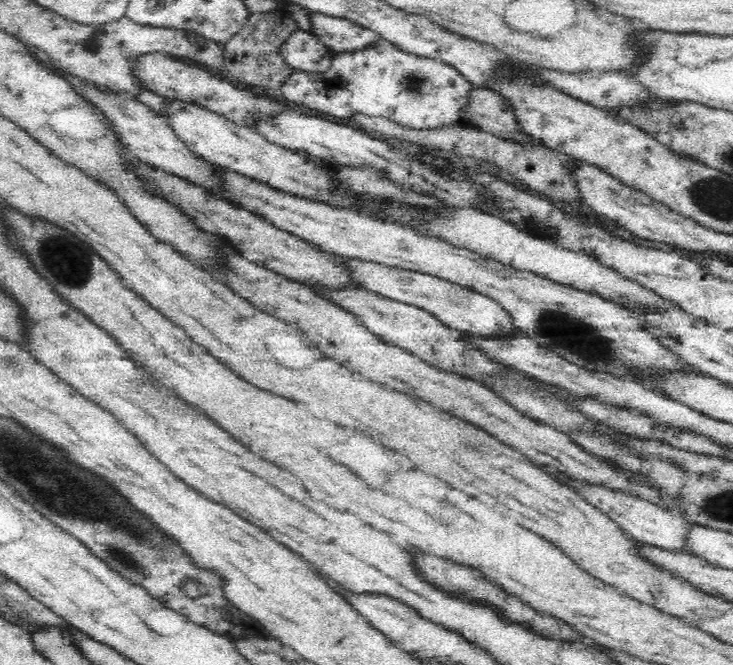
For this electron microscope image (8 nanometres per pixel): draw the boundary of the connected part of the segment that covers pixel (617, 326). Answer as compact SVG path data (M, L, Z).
M213 165L213 172L219 176L216 194L236 207L262 217L278 230L300 237L328 255L404 267L465 286L478 294L484 293L484 296L504 307L516 329L578 366L612 373L617 377L629 377L632 365L640 369L642 375L662 367L700 373L691 366L683 366L675 354L646 332L638 315L598 294L560 284L532 271L520 270L508 263L480 256L472 250L453 246L444 239L422 234L404 222L388 222L354 209L290 194L228 167Z

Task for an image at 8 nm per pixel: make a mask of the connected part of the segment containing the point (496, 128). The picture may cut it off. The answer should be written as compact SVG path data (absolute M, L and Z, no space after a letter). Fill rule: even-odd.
M475 87L472 93L471 106L464 116L469 124L504 139L511 138L511 134L520 129L506 99L485 87Z

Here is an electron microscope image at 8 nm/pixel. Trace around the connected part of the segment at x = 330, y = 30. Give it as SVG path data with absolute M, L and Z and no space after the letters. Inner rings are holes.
M310 10L307 17L312 25L312 34L336 53L360 50L381 40L374 30L347 18Z

